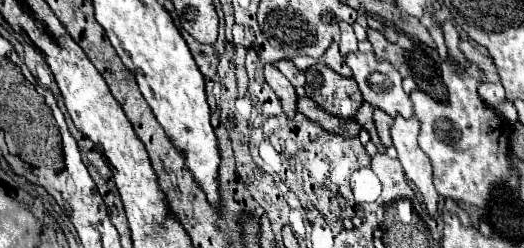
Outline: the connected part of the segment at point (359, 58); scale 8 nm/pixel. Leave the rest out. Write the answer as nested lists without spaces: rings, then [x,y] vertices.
[[[360,42],[358,50],[352,52],[352,54],[348,54],[344,60],[352,68],[352,78],[358,82],[358,88],[360,88],[360,92],[362,92],[362,96],[364,96],[366,102],[370,102],[374,108],[384,110],[392,118],[398,116],[398,114],[404,116],[404,118],[410,118],[414,114],[410,96],[402,88],[402,76],[400,76],[400,72],[390,62],[378,60],[370,42]]]

